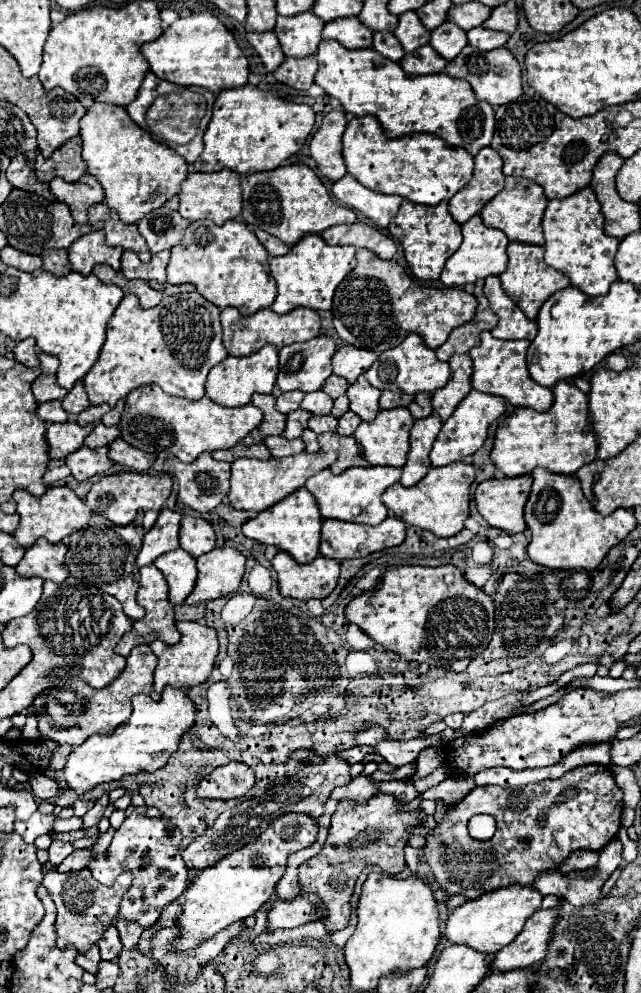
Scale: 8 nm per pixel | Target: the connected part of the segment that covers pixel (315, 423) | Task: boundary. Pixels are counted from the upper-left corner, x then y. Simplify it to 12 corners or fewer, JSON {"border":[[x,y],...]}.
{"border":[[312,416],[308,428],[316,434],[334,432],[334,416]]}

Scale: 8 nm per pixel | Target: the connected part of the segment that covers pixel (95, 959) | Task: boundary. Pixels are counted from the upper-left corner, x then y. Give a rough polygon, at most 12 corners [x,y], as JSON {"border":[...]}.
{"border":[[98,946],[76,956],[82,970],[98,972]]}

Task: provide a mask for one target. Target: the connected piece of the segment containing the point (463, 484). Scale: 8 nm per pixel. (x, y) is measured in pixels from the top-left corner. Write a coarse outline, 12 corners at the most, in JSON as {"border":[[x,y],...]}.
{"border":[[468,462],[432,468],[412,488],[392,484],[392,516],[448,538],[470,516]]}

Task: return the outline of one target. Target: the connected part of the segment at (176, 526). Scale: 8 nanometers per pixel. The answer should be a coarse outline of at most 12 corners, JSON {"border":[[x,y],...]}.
{"border":[[164,508],[142,540],[138,566],[178,548],[182,514]]}

